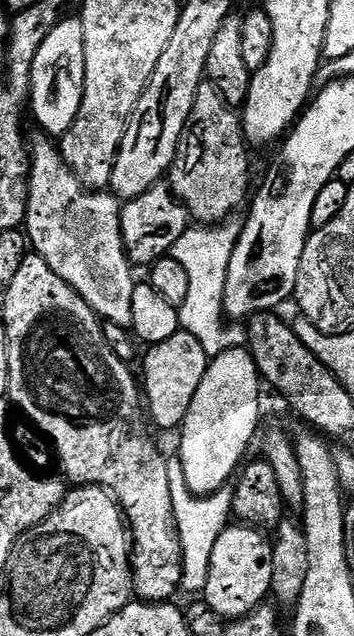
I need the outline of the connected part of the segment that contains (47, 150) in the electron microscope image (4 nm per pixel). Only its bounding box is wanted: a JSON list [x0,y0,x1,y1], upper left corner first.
[23,131,135,326]

